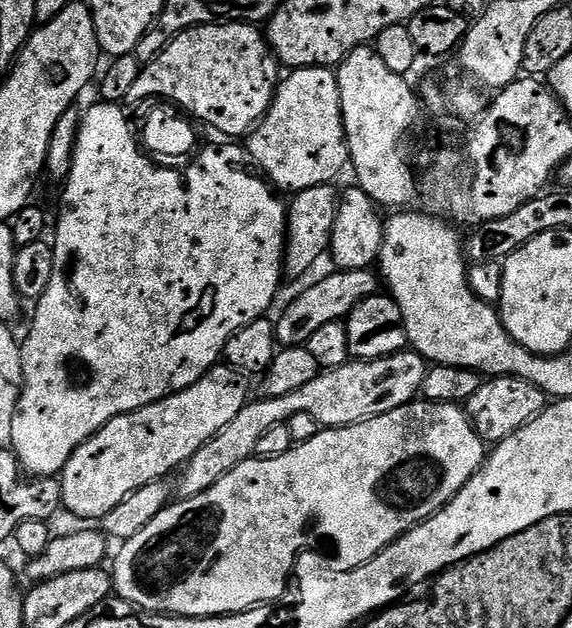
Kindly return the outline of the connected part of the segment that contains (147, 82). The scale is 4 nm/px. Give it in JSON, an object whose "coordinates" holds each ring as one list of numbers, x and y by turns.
{"coordinates":[[220,22,213,26,193,26,183,34,177,34,151,62,143,65,140,80,132,84,130,98,150,98,155,94,158,97,156,99,169,100,187,115,195,114,212,129,227,134,230,137,227,139,242,140,268,112,280,81,278,70,280,63,266,41,265,33,257,25,249,22]]}

